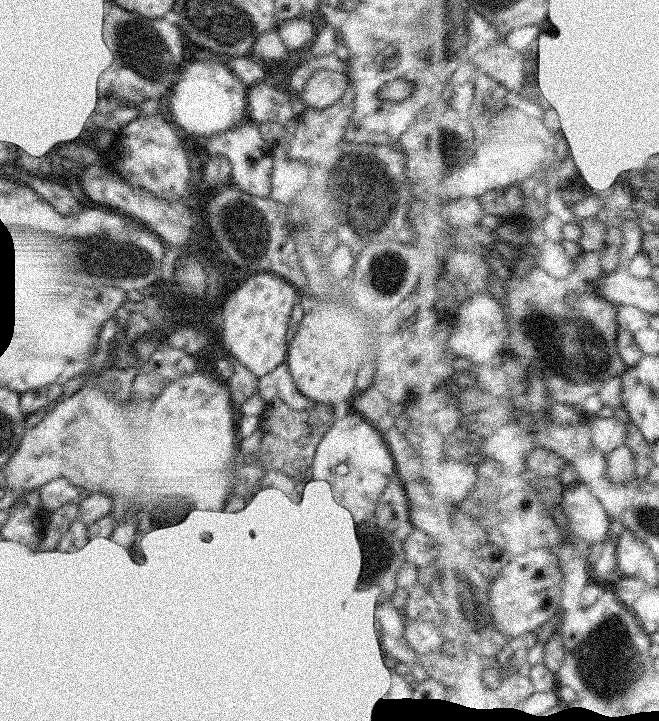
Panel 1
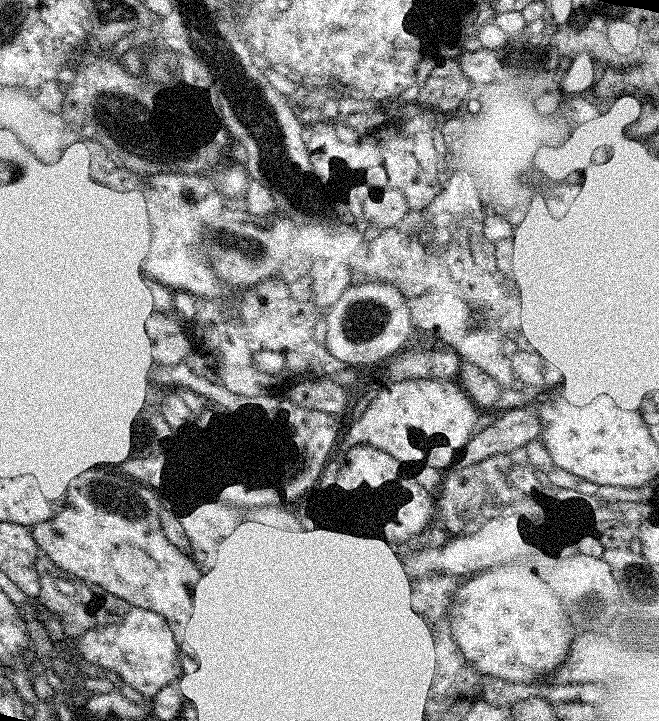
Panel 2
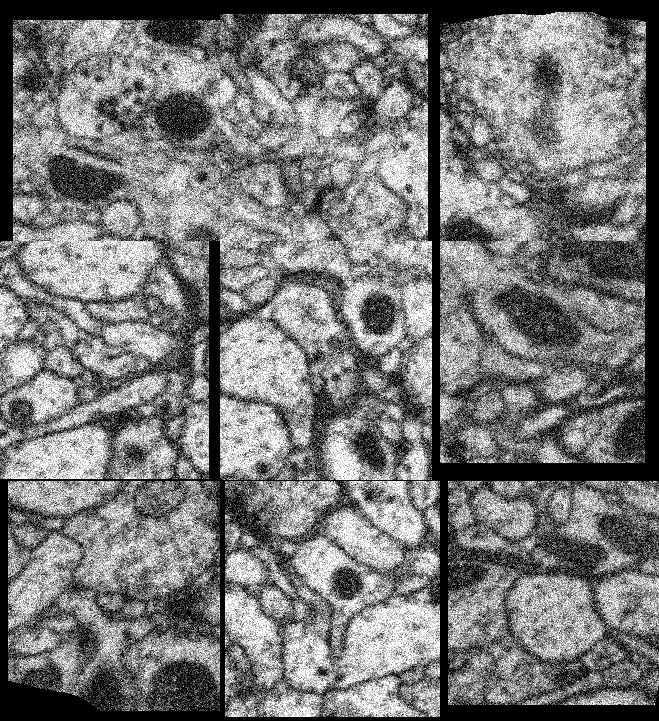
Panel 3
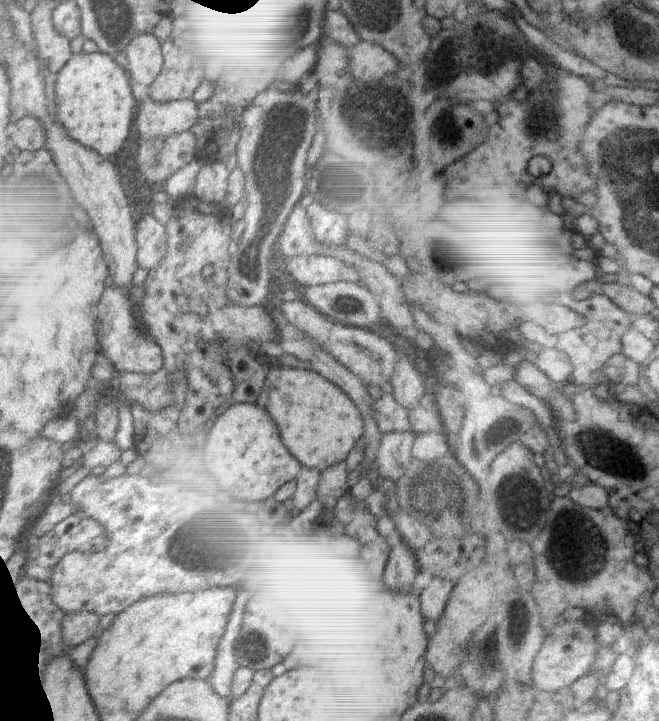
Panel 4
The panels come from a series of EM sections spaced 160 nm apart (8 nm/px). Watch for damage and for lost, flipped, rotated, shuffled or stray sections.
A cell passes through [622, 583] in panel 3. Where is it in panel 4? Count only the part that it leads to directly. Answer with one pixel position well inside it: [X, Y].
[144, 55]

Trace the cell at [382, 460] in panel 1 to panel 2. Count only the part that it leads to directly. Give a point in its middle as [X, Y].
[597, 437]

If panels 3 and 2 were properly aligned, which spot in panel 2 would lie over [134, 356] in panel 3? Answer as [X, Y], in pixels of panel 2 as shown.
[521, 500]

